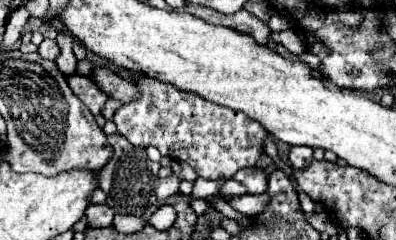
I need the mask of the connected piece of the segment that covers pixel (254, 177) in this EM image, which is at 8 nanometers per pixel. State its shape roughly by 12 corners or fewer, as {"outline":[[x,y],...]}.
{"outline":[[244,167],[234,179],[252,195],[264,193],[268,175],[258,167]]}

